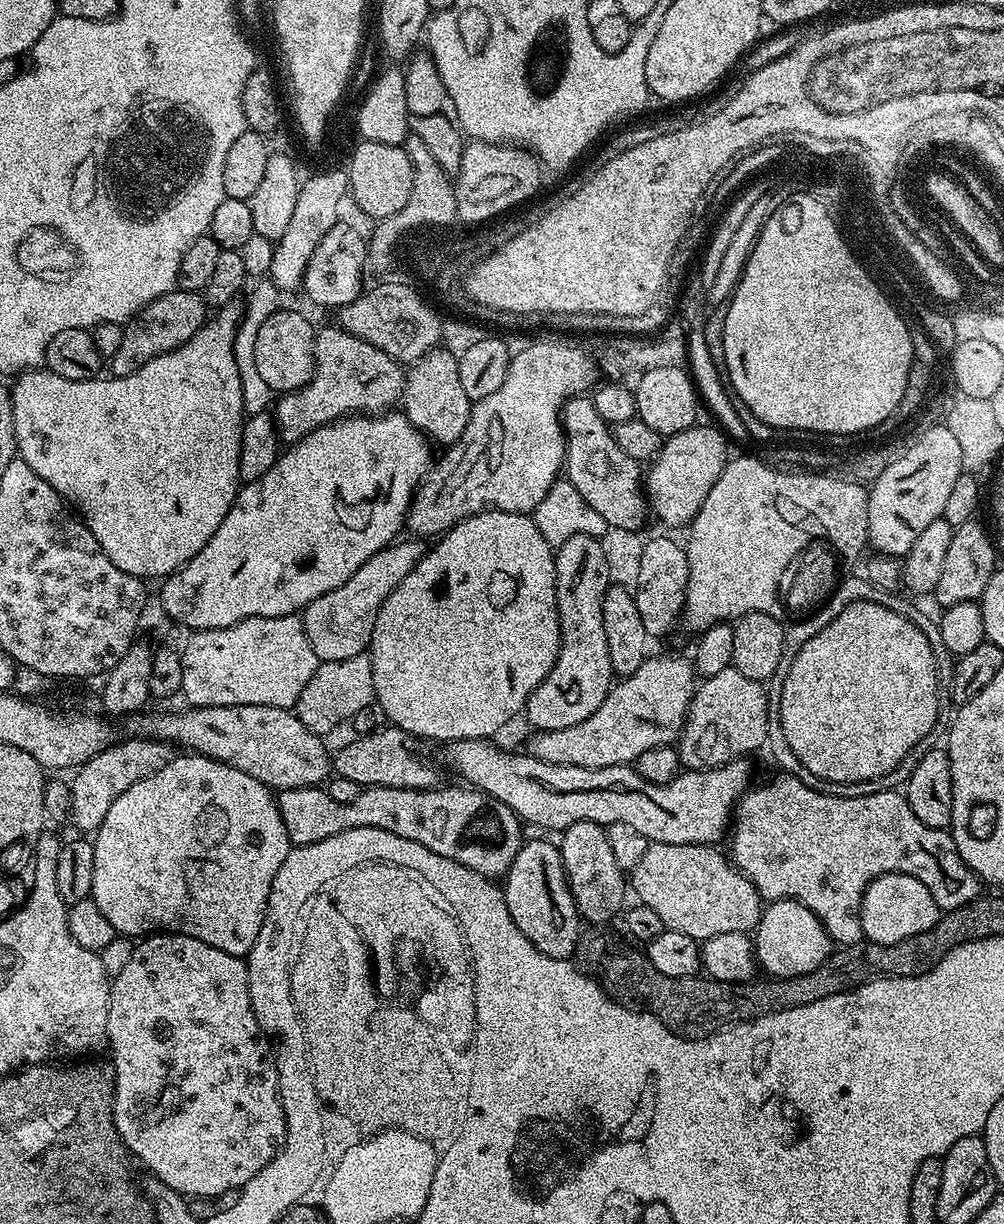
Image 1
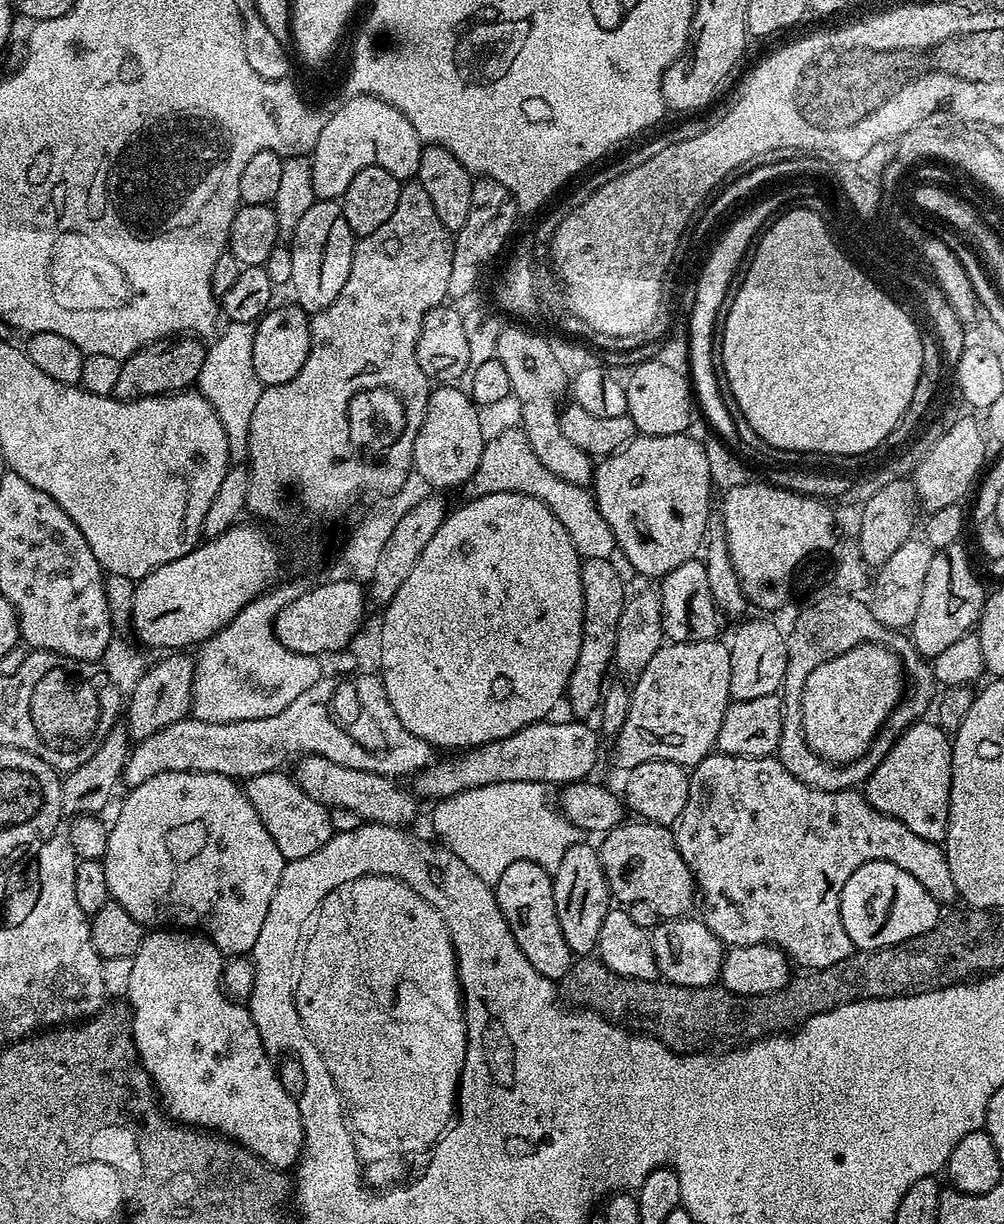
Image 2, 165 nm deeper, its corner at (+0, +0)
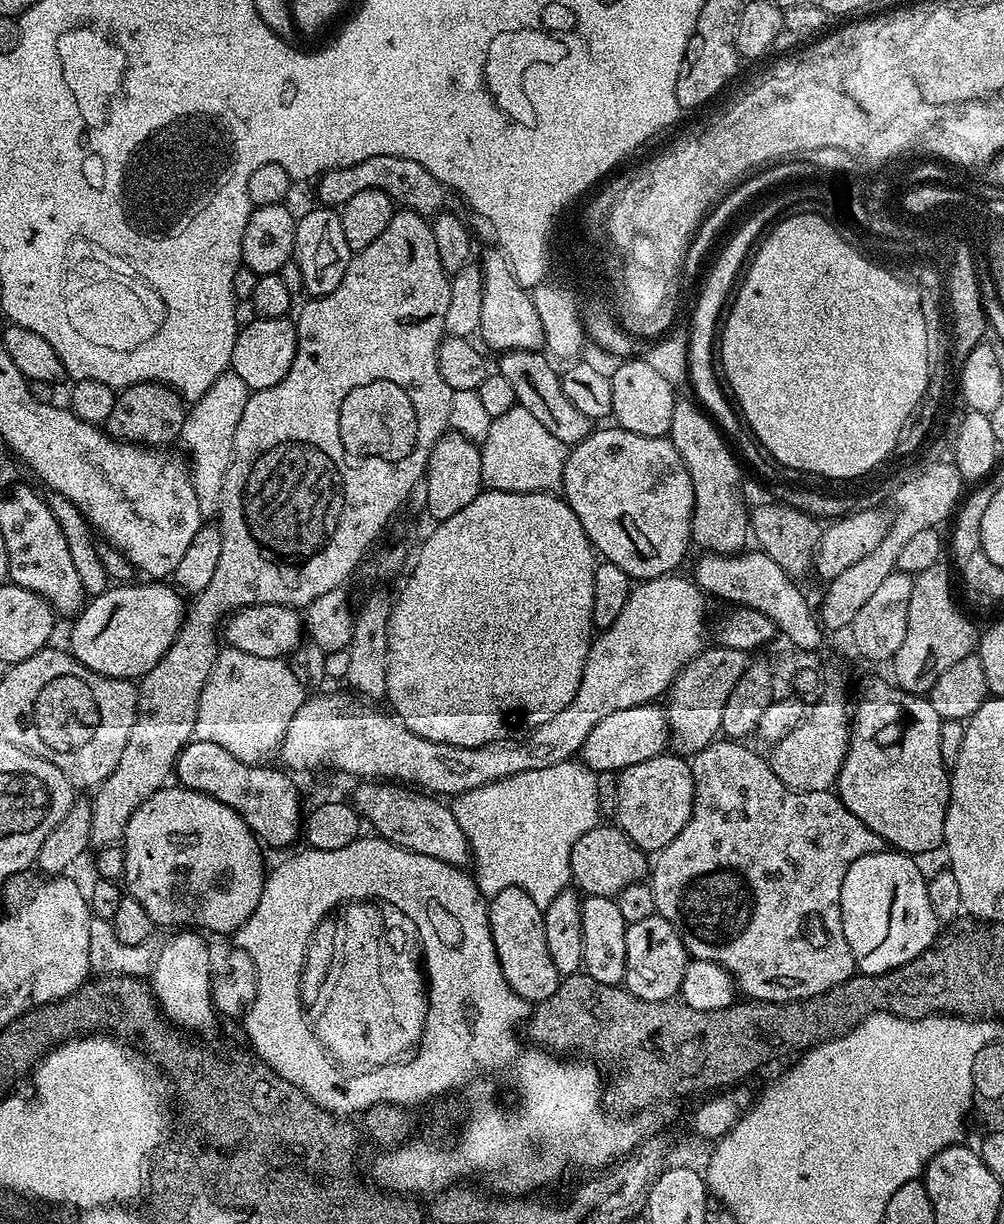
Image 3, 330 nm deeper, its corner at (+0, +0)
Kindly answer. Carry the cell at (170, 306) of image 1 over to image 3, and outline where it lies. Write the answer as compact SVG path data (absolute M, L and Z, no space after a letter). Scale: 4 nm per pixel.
M149 382L129 384L117 395L112 416L106 422L108 435L127 444L168 446L180 435L186 415L186 401L175 388Z

